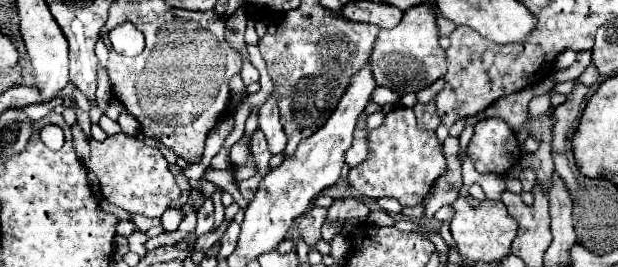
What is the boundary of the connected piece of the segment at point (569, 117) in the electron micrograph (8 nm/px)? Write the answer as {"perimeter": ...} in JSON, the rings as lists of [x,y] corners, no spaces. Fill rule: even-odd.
{"perimeter":[[[575,83],[573,91],[567,95],[567,101],[559,107],[555,107],[555,129],[553,129],[553,151],[557,153],[565,153],[565,147],[567,147],[567,141],[569,141],[569,135],[573,133],[575,129],[575,121],[581,113],[581,103],[583,99],[587,97],[589,93],[589,87],[583,85],[583,83]]]}

